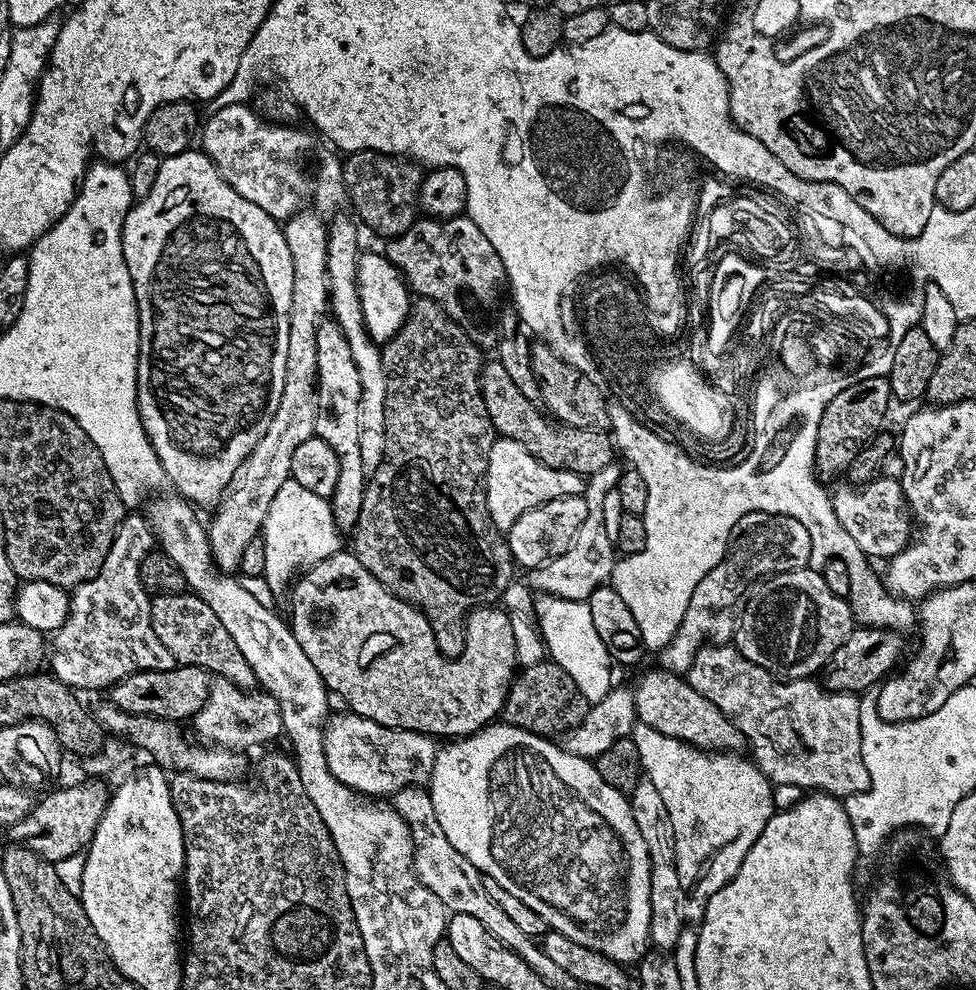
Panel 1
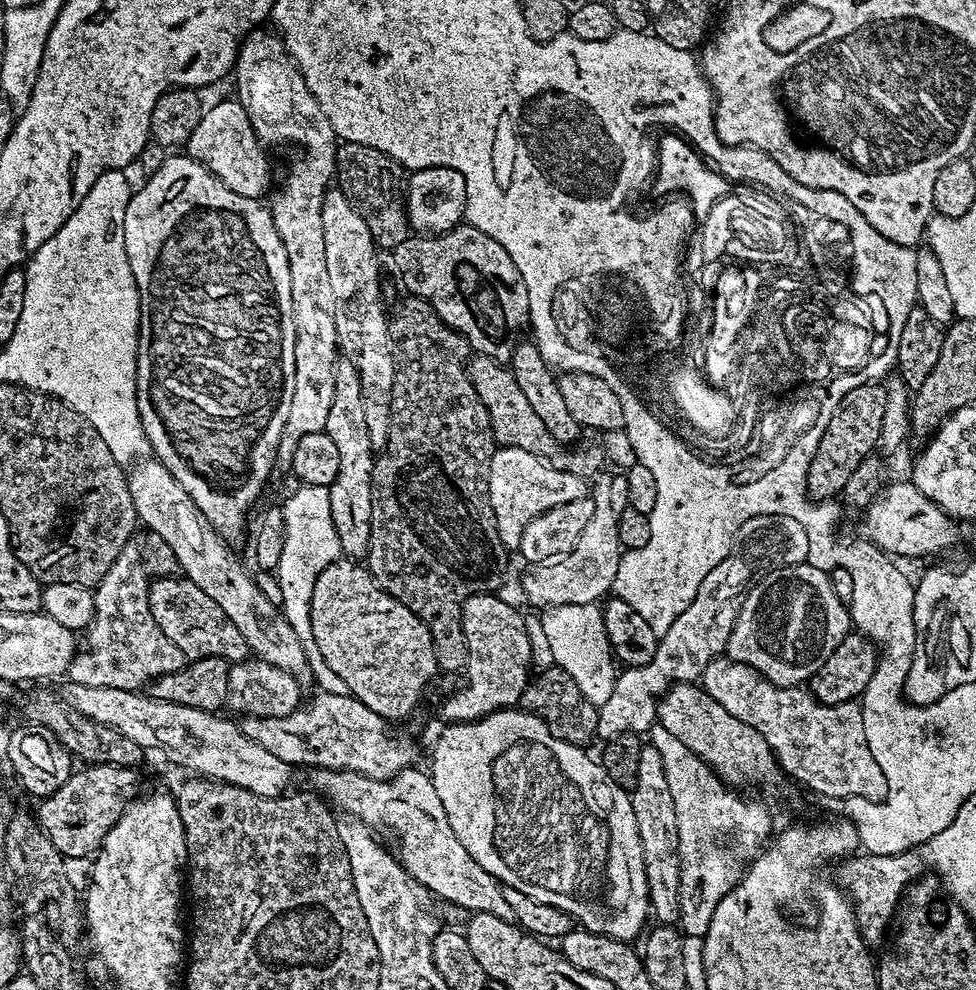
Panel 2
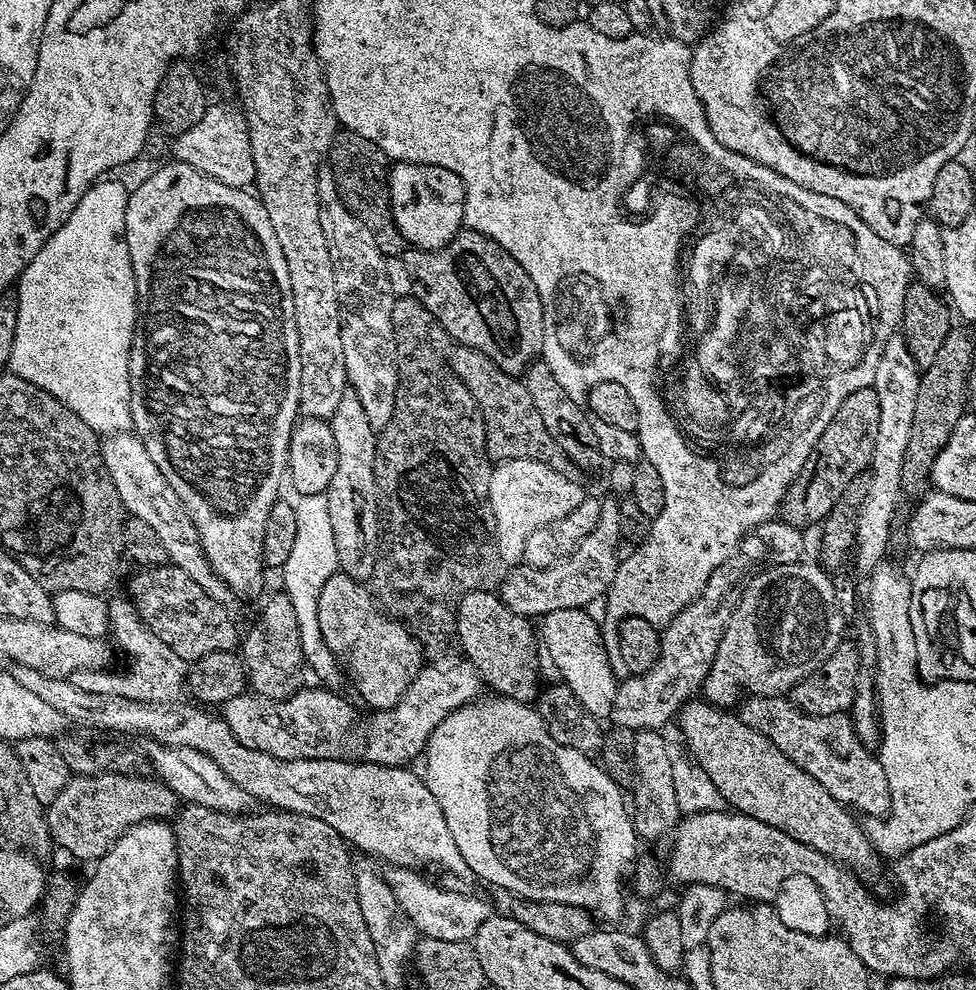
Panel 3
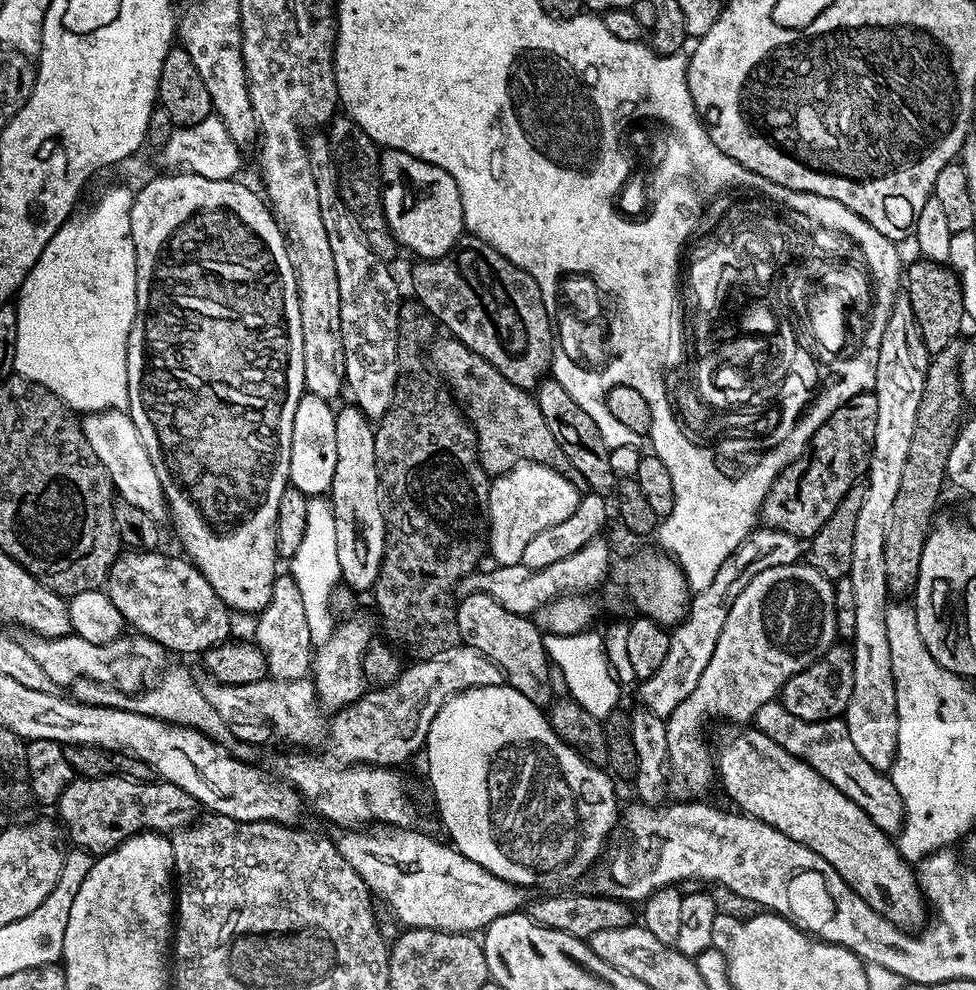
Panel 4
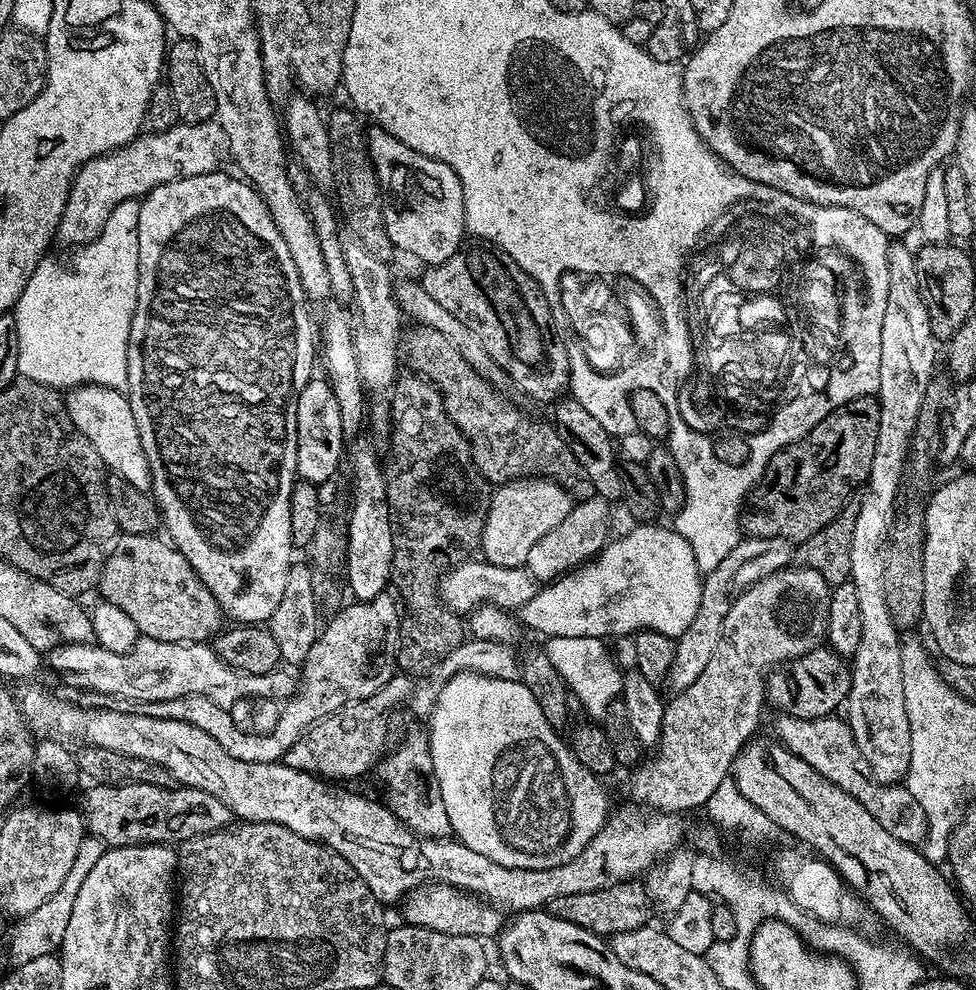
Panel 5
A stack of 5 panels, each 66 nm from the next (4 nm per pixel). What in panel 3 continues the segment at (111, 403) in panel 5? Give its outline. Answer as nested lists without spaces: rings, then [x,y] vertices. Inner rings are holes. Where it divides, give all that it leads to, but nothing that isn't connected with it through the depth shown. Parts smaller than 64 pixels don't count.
[[[128,430],[105,435],[102,451],[104,465],[114,482],[114,490],[118,490],[118,498],[124,504],[125,513],[142,518],[142,522],[146,522],[146,526],[150,526],[150,530],[158,534],[162,546],[166,546],[169,561],[186,570],[186,574],[190,574],[190,578],[194,578],[194,582],[198,582],[198,586],[202,586],[202,590],[206,590],[210,598],[222,605],[231,605],[230,602],[234,599],[232,589],[217,572],[212,571],[204,548],[200,545],[194,522],[190,522],[190,514],[186,514],[178,494],[174,494],[174,486],[170,486],[170,482],[162,478],[162,470],[154,466],[154,458],[146,454],[146,446],[140,437]]]

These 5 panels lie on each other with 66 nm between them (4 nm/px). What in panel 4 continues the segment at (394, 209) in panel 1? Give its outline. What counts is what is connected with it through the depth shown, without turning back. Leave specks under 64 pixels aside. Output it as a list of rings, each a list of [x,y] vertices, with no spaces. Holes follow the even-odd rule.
[[[340,114],[327,125],[326,135],[330,154],[335,160],[337,181],[340,184],[342,202],[358,218],[358,226],[362,226],[362,234],[366,234],[366,242],[370,242],[370,250],[378,254],[386,262],[392,262],[398,253],[398,245],[384,213],[384,184],[380,181],[381,149],[347,114]]]

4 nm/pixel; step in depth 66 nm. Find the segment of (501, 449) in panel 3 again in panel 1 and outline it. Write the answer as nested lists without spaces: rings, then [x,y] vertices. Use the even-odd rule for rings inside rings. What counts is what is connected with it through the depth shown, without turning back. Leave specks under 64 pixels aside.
[[[492,358],[489,364],[487,361],[481,367],[480,393],[484,396],[492,431],[497,437],[526,446],[526,450],[546,466],[558,470],[570,470],[574,474],[587,478],[598,474],[602,466],[613,463],[614,440],[607,431],[595,432],[585,428],[570,428],[549,418],[543,411],[540,413],[536,409],[537,401],[526,398],[526,394],[518,390],[514,378],[510,378],[506,366],[502,366],[499,359]]]

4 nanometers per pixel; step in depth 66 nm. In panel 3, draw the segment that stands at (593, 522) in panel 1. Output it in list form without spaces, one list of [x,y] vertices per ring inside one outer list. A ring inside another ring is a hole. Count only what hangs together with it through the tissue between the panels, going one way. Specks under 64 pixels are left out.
[[[605,499],[600,506],[598,526],[582,538],[582,542],[569,556],[557,564],[545,568],[531,568],[526,563],[512,566],[507,569],[504,581],[498,587],[498,595],[502,603],[510,606],[514,614],[529,618],[542,618],[554,610],[587,609],[596,599],[607,593],[610,582],[614,582],[616,567],[622,559],[620,544],[622,537],[619,530],[620,505],[614,499]]]

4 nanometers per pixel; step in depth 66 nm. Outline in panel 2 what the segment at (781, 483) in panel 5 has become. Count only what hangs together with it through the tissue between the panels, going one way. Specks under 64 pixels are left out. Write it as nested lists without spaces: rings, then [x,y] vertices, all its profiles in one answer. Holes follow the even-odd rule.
[[[869,382],[846,394],[844,403],[830,418],[818,442],[818,450],[814,450],[814,458],[810,462],[808,495],[813,501],[839,497],[846,481],[850,479],[850,474],[854,474],[858,462],[877,451],[887,393],[888,389],[883,383]]]

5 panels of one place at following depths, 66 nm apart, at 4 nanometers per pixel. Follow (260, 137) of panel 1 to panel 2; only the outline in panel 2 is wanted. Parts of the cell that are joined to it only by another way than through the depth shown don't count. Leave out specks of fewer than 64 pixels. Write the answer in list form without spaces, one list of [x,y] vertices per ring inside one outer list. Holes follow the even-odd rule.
[[[235,98],[220,100],[216,105],[205,107],[204,116],[194,126],[186,145],[186,155],[210,170],[234,194],[242,194],[251,200],[260,200],[268,188],[268,156],[250,126],[246,110]],[[265,152],[265,153],[264,153]]]

